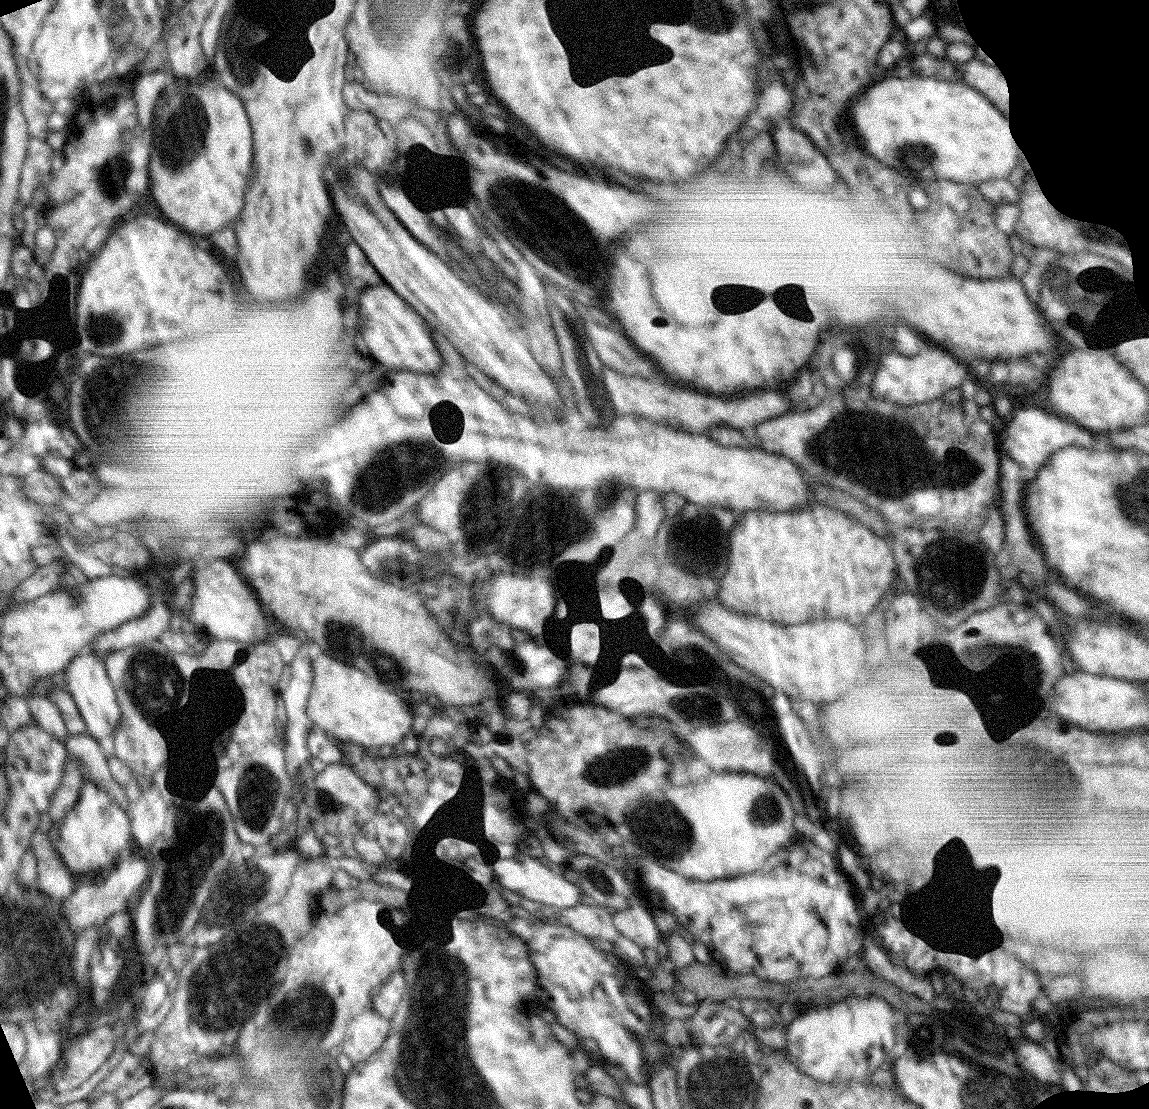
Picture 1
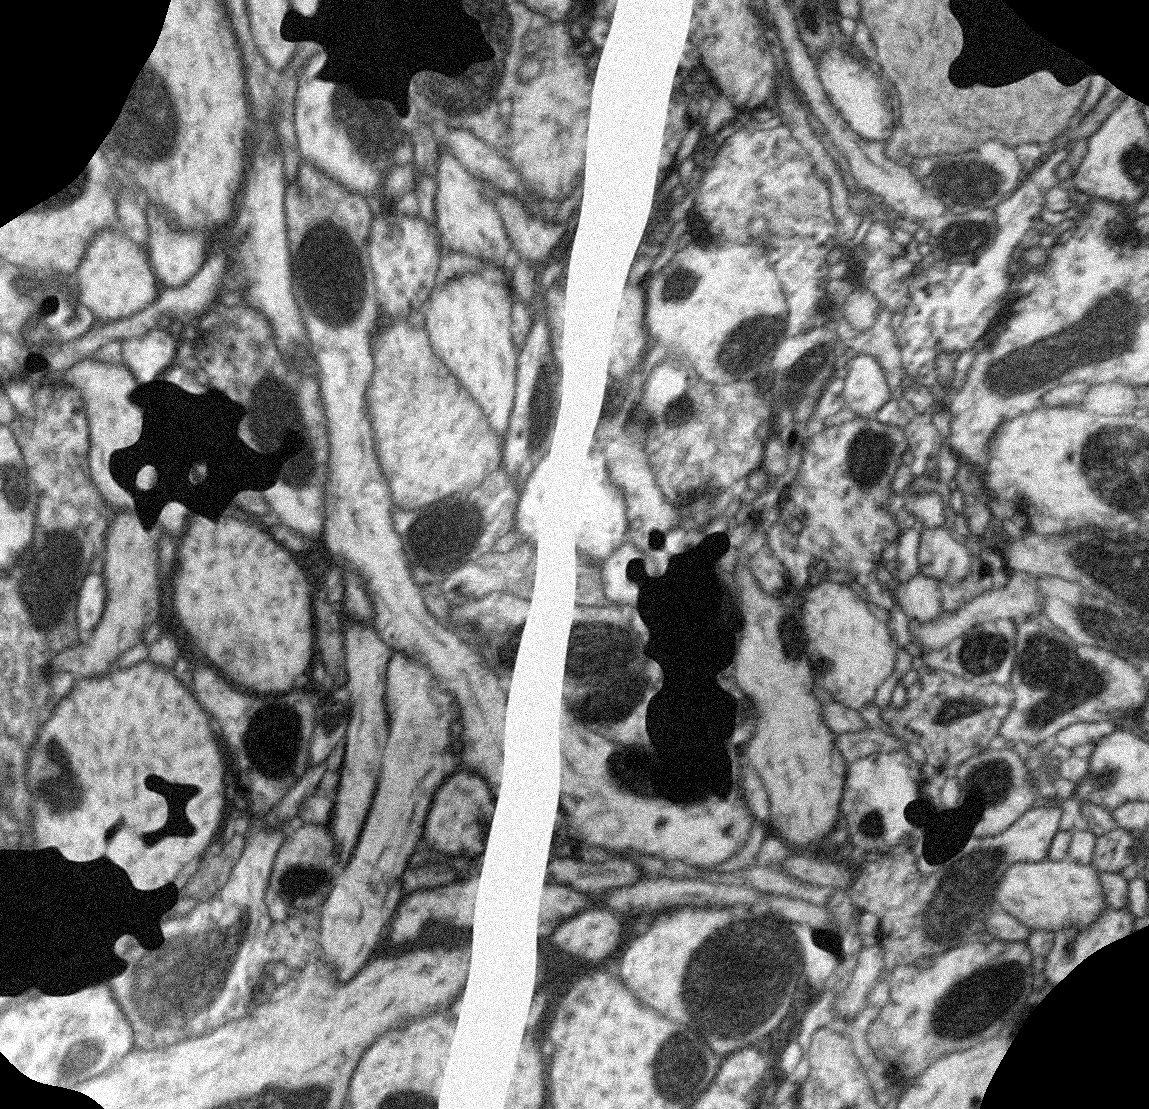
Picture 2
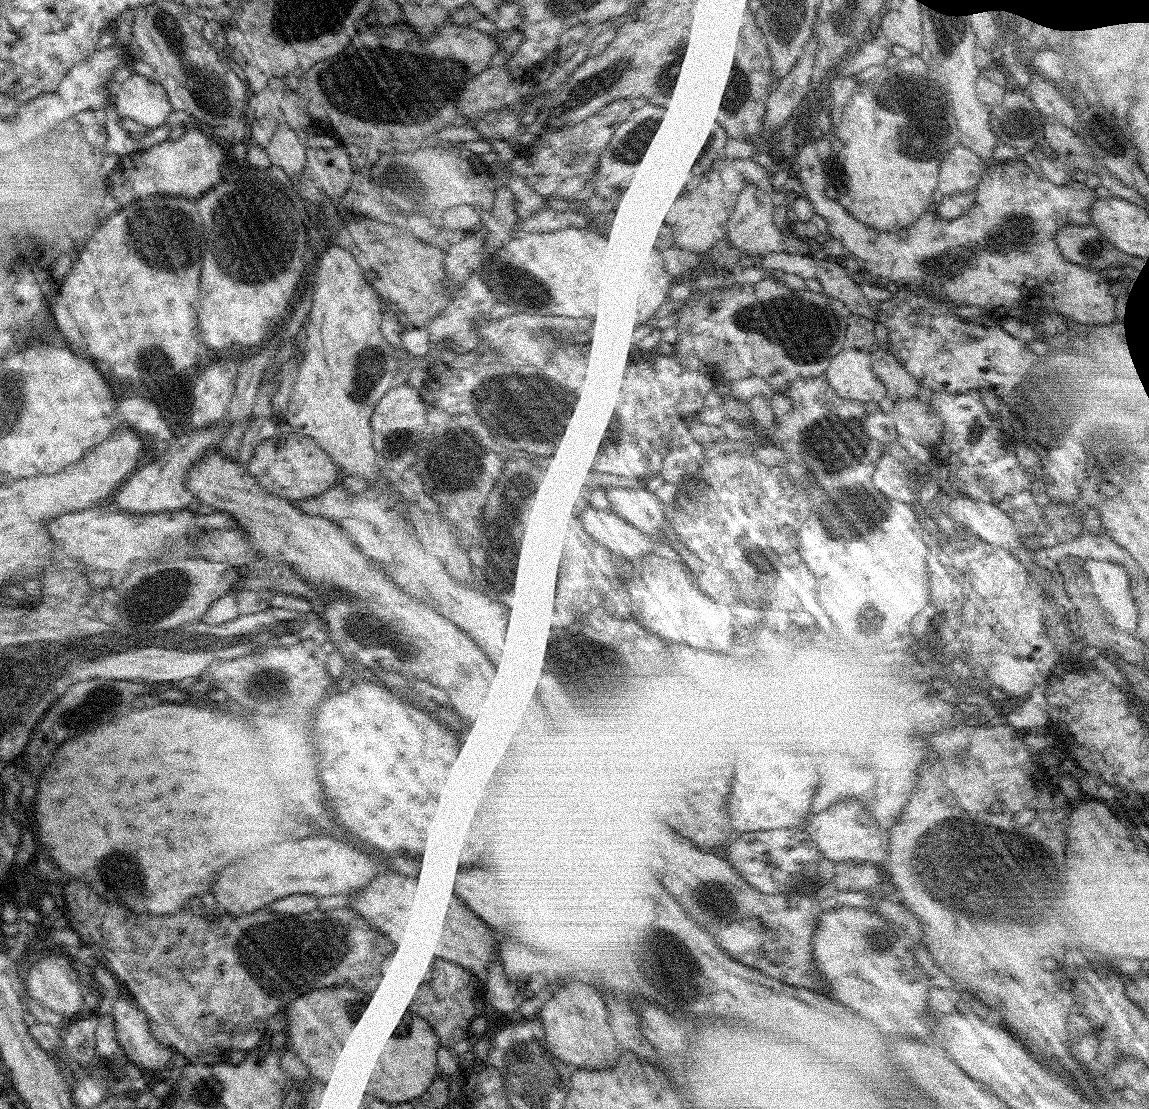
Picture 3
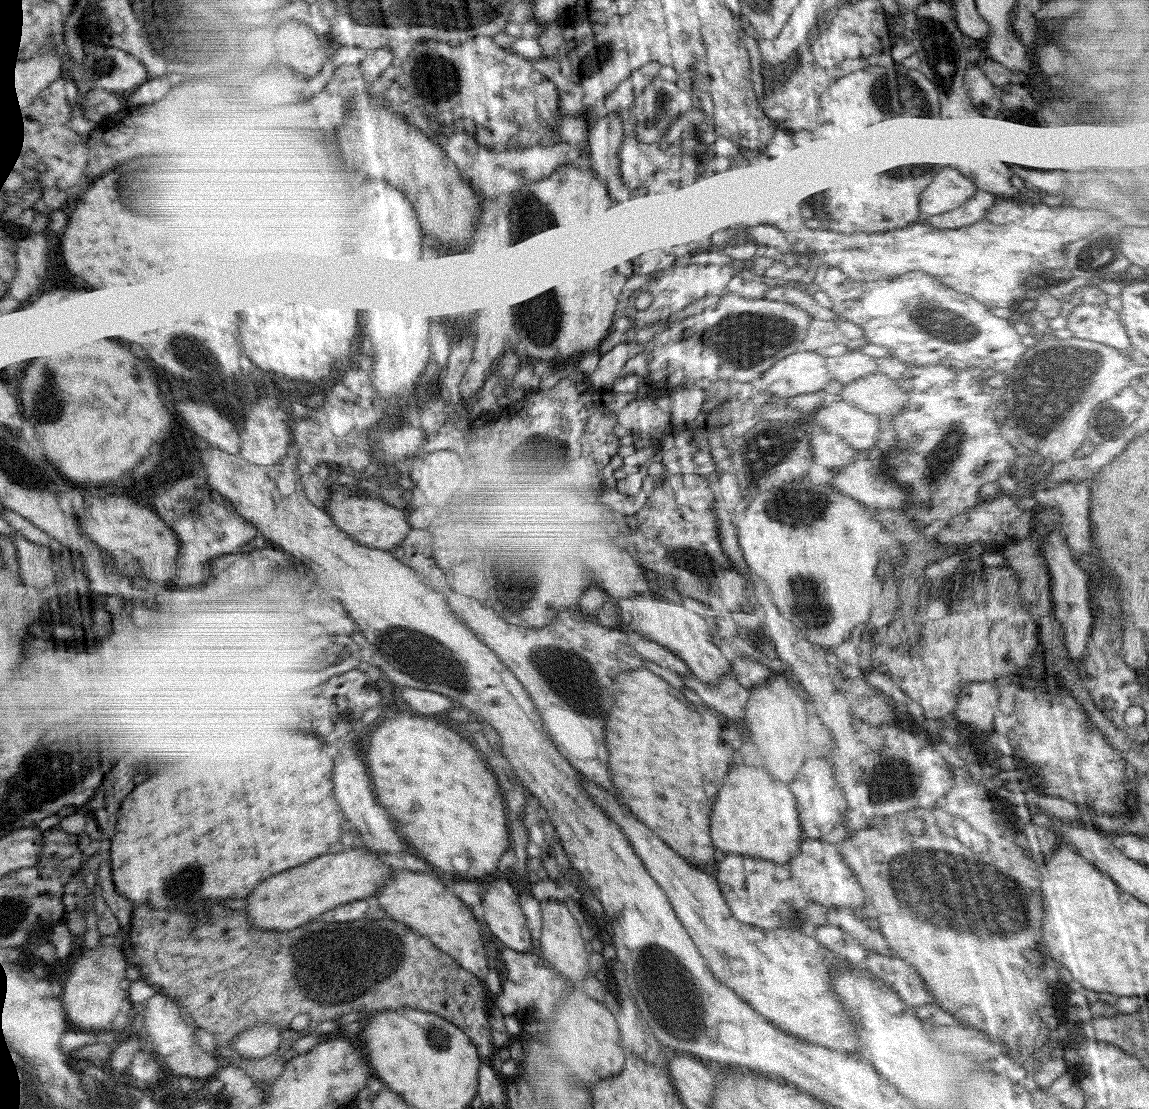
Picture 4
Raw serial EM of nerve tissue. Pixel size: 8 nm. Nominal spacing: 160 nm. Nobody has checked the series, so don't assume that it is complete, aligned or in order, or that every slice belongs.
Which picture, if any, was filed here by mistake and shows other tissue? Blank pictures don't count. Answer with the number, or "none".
none

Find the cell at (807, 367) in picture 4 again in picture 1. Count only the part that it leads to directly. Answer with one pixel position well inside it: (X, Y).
(522, 875)

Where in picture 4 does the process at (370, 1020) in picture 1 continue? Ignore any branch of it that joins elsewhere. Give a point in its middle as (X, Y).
(951, 190)

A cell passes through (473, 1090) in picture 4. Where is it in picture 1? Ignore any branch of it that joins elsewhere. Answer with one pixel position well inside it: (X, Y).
(924, 125)

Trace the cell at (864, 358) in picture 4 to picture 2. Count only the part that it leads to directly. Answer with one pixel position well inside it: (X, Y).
(876, 341)

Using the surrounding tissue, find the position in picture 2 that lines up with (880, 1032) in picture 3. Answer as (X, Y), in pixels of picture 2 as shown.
(282, 51)

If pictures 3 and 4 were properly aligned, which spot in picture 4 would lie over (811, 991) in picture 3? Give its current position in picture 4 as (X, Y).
(801, 1025)

